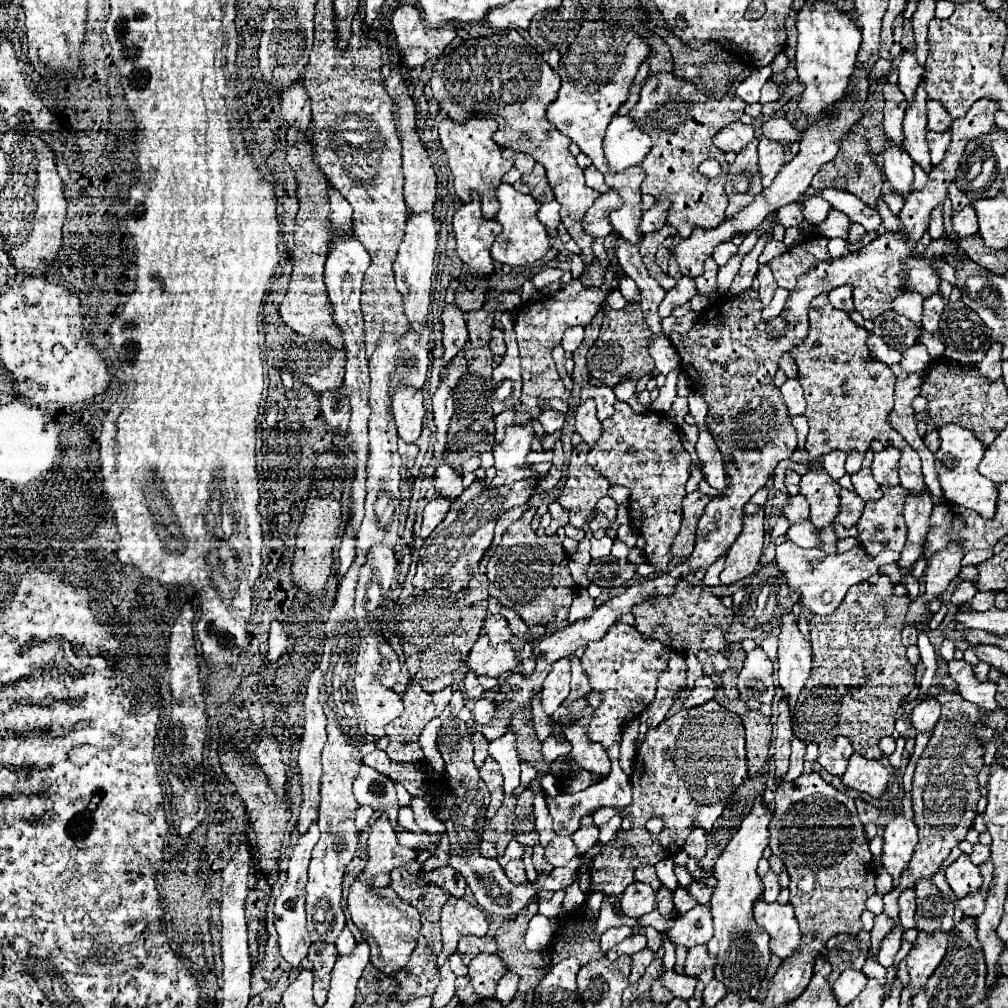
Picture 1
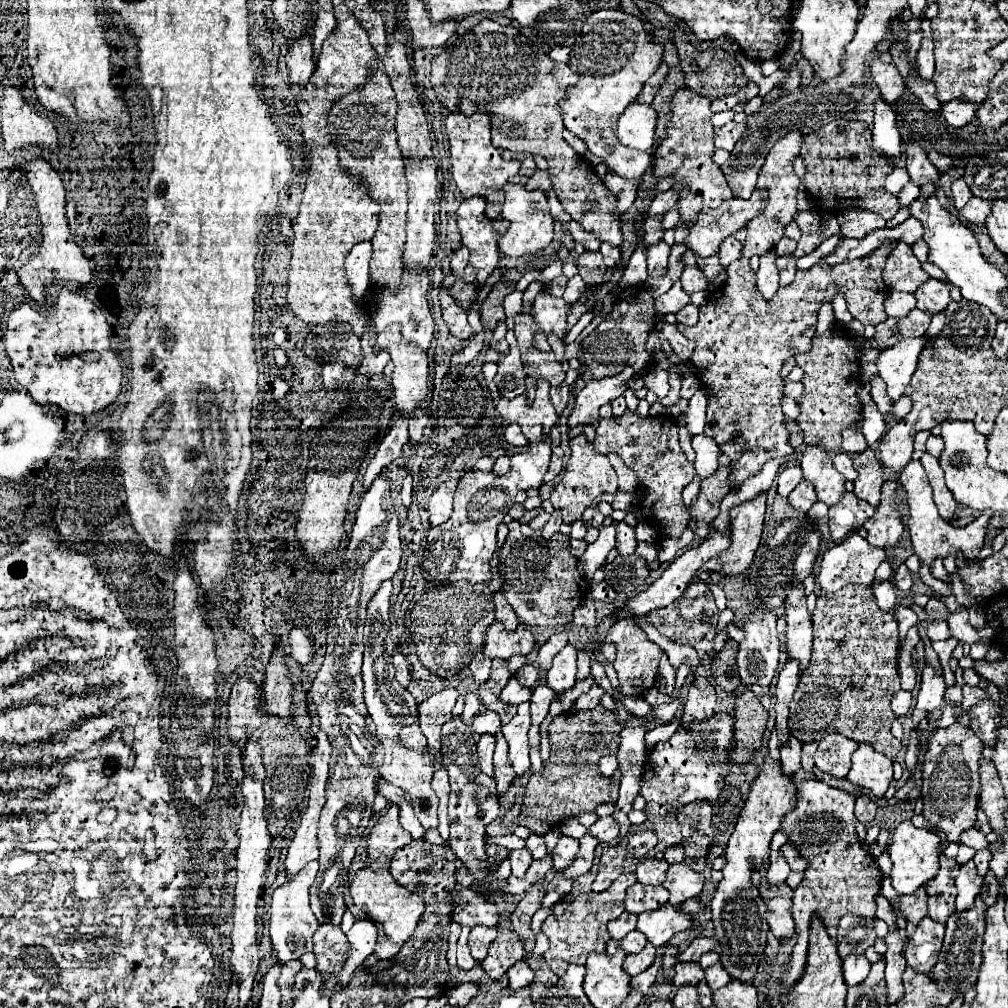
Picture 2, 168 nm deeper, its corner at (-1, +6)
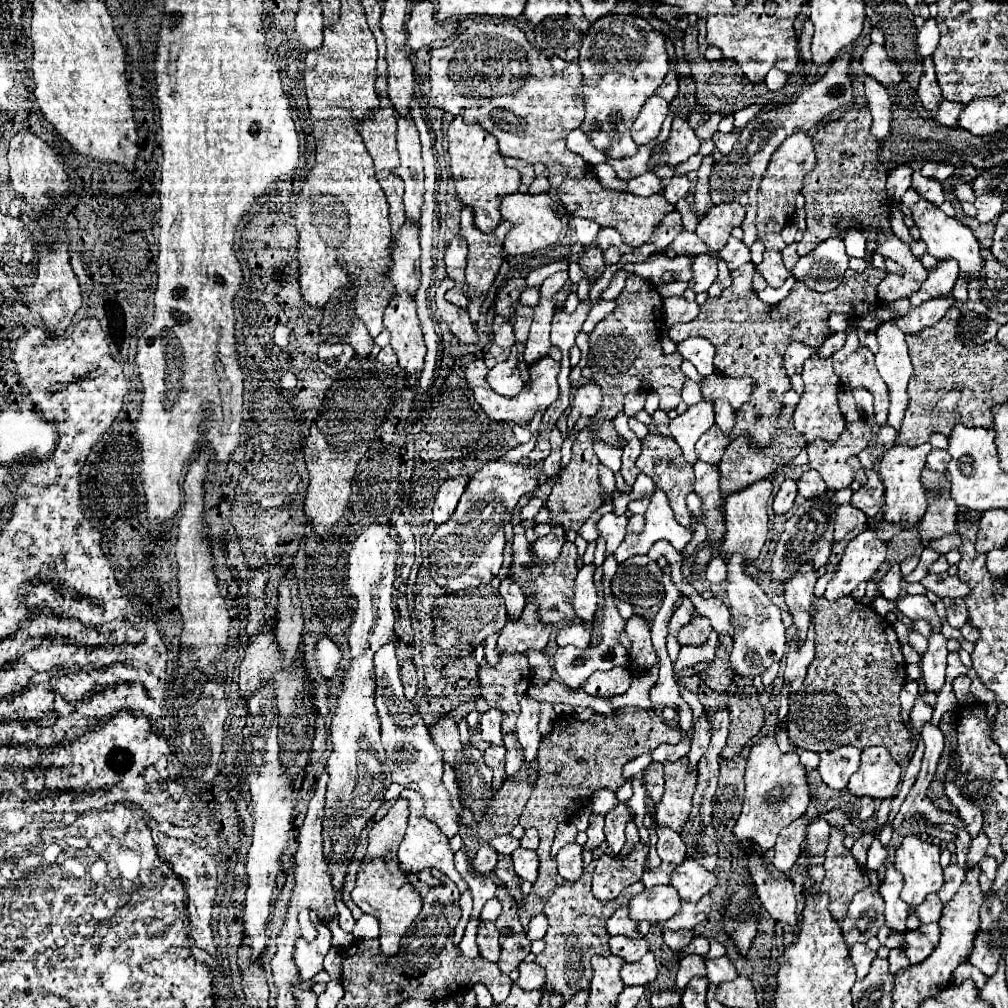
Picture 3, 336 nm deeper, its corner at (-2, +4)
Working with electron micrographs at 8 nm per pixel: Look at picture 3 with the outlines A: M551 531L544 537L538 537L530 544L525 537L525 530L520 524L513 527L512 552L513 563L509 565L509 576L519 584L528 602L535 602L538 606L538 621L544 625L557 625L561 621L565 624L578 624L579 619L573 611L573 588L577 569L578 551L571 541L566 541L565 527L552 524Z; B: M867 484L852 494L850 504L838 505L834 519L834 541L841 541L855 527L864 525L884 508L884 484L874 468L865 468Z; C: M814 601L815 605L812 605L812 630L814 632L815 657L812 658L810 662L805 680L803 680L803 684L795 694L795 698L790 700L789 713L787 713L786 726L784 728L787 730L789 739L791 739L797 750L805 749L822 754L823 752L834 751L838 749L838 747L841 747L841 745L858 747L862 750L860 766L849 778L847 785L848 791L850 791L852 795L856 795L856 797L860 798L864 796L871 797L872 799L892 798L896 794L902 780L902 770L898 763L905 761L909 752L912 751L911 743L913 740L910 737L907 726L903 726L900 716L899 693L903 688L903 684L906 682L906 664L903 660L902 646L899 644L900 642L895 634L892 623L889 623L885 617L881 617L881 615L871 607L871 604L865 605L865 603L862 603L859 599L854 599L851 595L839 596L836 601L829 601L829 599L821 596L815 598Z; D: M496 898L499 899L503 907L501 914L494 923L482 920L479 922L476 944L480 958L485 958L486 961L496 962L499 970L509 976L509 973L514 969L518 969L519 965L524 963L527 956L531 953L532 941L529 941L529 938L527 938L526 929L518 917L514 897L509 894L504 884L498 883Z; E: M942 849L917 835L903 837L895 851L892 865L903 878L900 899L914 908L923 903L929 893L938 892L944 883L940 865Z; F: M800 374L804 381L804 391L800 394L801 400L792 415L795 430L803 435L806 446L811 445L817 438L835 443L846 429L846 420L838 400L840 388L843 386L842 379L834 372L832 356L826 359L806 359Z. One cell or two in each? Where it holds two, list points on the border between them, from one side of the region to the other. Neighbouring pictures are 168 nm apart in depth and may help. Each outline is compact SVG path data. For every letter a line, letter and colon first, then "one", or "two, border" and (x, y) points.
A: two, border (566, 541), (562, 545), (558, 557), (552, 561), (538, 559), (532, 551), (532, 544)
B: two, border (849, 504), (859, 508), (868, 517)
C: two, border (861, 749), (865, 746), (881, 745), (897, 764)
D: two, border (494, 921), (498, 932), (499, 945), (499, 956), (496, 962)
E: one
F: one

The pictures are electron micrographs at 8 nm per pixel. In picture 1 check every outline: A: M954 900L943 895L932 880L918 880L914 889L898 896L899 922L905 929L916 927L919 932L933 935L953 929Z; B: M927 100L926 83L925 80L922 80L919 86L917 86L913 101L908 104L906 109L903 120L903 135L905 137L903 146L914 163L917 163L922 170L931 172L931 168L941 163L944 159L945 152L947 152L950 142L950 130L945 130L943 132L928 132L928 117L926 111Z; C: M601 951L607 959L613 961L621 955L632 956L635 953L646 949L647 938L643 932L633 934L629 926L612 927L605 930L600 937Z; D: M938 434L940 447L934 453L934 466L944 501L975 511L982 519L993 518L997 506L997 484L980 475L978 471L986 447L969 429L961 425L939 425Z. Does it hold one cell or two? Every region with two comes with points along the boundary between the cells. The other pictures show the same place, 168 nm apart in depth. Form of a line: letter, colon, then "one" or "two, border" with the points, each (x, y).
A: two, border (914, 889), (915, 913), (913, 917), (916, 926)
B: two, border (927, 131), (925, 133), (925, 140), (930, 162), (933, 165)
C: two, border (632, 934), (618, 942), (605, 954)
D: one

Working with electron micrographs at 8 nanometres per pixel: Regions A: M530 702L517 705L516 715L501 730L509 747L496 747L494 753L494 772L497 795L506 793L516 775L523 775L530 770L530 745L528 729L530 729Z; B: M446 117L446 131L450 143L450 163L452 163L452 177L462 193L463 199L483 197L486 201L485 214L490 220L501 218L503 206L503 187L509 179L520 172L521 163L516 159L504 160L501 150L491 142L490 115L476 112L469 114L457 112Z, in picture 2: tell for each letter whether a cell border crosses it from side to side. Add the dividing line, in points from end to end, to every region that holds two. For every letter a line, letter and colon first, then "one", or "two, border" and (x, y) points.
A: two, border (509, 747), (508, 757), (513, 770), (517, 774)
B: one

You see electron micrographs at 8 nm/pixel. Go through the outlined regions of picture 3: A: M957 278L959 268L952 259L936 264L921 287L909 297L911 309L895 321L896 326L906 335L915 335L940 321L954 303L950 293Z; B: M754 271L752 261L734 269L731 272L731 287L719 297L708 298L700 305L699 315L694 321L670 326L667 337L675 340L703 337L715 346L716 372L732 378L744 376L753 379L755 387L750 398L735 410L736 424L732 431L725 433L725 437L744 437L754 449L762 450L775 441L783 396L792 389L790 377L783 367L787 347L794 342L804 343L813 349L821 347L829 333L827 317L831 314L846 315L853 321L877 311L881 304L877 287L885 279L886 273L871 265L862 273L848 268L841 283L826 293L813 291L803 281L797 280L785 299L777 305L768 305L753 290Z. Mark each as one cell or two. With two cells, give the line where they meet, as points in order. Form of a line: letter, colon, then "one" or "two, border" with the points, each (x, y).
A: two, border (949, 294), (930, 298), (918, 305), (911, 306)
B: one

